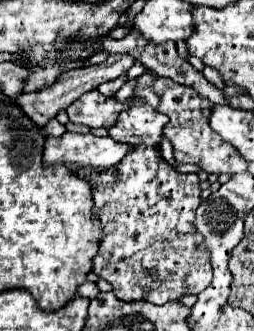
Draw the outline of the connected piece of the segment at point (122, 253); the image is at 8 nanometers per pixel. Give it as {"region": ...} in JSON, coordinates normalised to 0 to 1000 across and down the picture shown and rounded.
{"region":[[[571,211],[539,230],[508,326],[469,344],[469,363],[429,387],[429,411],[469,429],[524,435],[539,459],[508,459],[461,508],[398,520],[398,574],[366,580],[374,647],[406,683],[406,725],[366,779],[366,822],[445,864],[469,906],[587,906],[650,918],[705,906],[720,888],[783,888],[831,852],[831,798],[791,713],[760,665],[791,616],[776,526],[709,526],[650,486],[630,502],[610,435],[665,369],[657,344],[618,332],[626,290],[602,278],[602,248],[626,230]]]}

